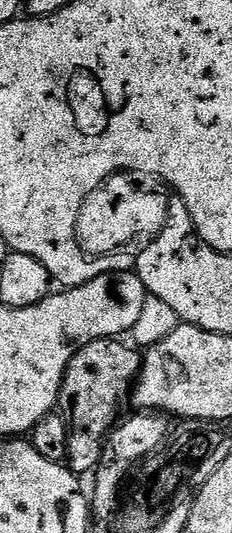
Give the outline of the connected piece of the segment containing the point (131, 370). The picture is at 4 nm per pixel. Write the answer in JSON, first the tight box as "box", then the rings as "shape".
{"box":[59,337,142,475],"shape":[[[100,337],[98,341],[80,346],[67,363],[67,371],[61,380],[59,409],[69,430],[64,460],[74,474],[89,475],[97,468],[106,438],[118,420],[117,408],[124,397],[126,400],[128,389],[141,369],[142,354],[123,342]]]}

